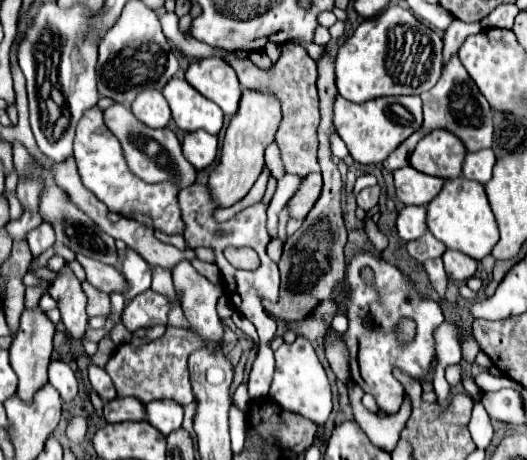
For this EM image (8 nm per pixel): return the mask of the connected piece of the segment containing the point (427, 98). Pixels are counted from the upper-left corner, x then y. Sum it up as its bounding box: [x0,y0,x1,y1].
[420,54,494,152]

